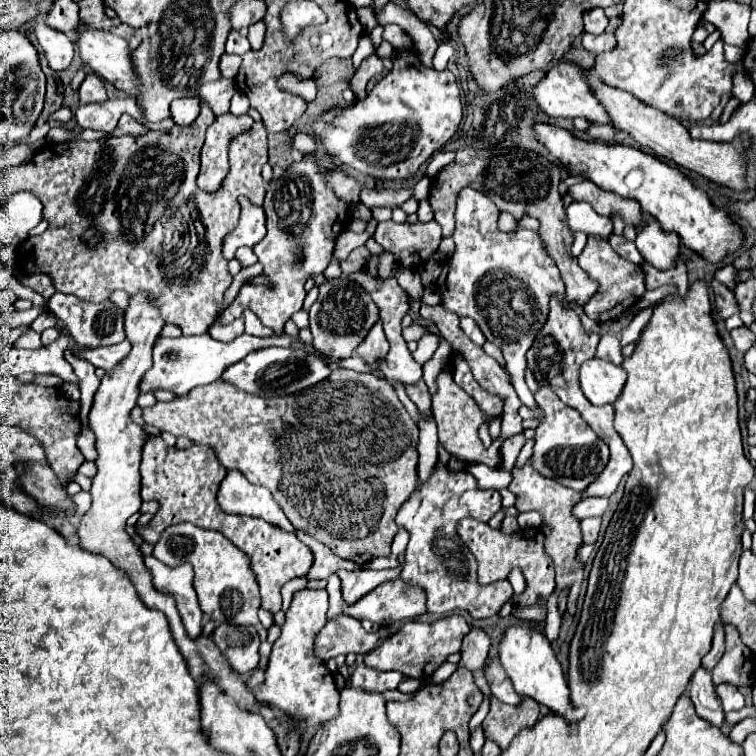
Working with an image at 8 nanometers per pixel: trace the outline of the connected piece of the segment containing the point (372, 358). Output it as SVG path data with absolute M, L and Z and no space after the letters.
M378 320L372 330L368 332L368 336L362 340L362 344L356 348L358 356L362 356L370 366L376 368L376 360L382 358L386 352L388 352L388 340L384 336L384 330L382 330L382 322Z

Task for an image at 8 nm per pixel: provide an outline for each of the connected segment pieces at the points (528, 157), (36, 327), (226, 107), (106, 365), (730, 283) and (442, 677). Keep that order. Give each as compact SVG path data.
M466 148L456 154L456 160L452 164L448 164L446 168L440 170L440 174L436 176L436 182L430 190L428 200L434 210L434 220L442 224L444 238L450 238L450 234L452 234L452 214L456 208L456 196L466 186L472 186L472 188L488 194L488 198L492 198L492 202L496 202L496 206L500 206L500 210L512 214L516 220L520 220L522 216L532 216L532 218L540 220L540 236L544 238L548 252L552 252L552 258L556 260L556 266L562 272L562 280L566 284L566 298L568 298L568 302L574 302L584 308L588 298L592 298L596 294L598 282L592 280L578 266L578 258L574 258L570 252L574 234L568 226L566 208L564 208L562 196L558 192L560 178L562 178L560 162L546 154L540 154L536 150Z
M40 314L40 316L32 322L30 328L40 334L44 328L50 328L50 326L54 326L54 324L56 324L56 318L54 318L52 314Z
M220 78L220 80L214 80L210 84L204 84L200 88L200 94L198 96L200 96L202 102L212 104L216 116L222 116L222 114L228 114L230 112L230 100L232 100L234 94L236 94L234 80Z
M124 340L120 344L112 344L112 346L98 346L98 348L72 348L72 352L90 362L94 368L104 368L106 372L112 370L112 366L116 366L116 362L120 362L120 358L124 358L124 354L128 354L130 350L130 342Z
M724 266L724 268L720 268L716 272L716 280L722 282L722 284L726 284L730 290L734 290L736 284L738 284L738 272L736 272L734 266Z
M444 662L438 670L436 670L436 674L432 674L432 678L430 678L430 682L432 684L442 684L442 682L446 682L454 672L456 672L456 664L450 664L450 662Z

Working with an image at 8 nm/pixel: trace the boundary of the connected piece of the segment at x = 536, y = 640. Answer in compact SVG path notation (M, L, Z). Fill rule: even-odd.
M510 624L502 636L500 642L500 662L506 670L506 674L510 676L516 692L520 696L532 698L538 704L546 706L550 712L560 714L568 724L576 724L578 720L584 718L586 710L584 708L576 708L570 700L570 688L568 688L568 680L562 672L562 666L548 642L548 638L542 632L536 632L528 626L522 624Z

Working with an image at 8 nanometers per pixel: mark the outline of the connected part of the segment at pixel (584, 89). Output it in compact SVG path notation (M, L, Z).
M558 62L550 68L548 76L538 82L534 86L534 98L540 104L540 108L554 118L586 118L592 124L612 124L606 108L602 106L602 102L594 96L584 70L580 70L580 66L570 64L570 62Z

